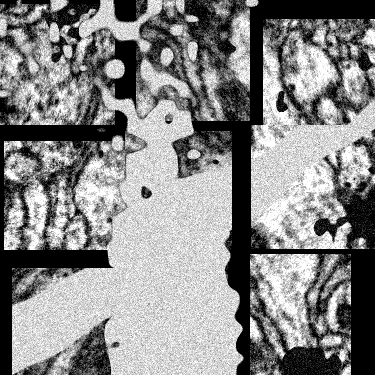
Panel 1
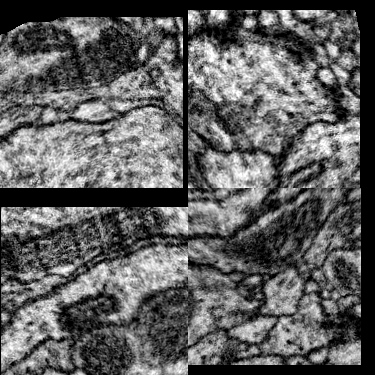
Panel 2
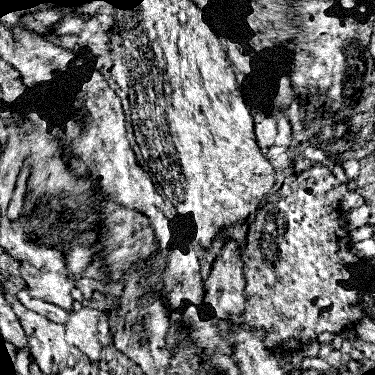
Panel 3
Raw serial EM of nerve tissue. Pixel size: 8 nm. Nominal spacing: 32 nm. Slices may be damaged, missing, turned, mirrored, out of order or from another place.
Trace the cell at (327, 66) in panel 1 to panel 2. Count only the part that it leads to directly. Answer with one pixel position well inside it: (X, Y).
(282, 292)

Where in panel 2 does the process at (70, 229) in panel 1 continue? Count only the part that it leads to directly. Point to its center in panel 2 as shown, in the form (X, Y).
(93, 111)

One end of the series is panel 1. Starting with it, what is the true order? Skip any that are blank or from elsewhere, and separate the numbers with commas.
1, 3, 2

